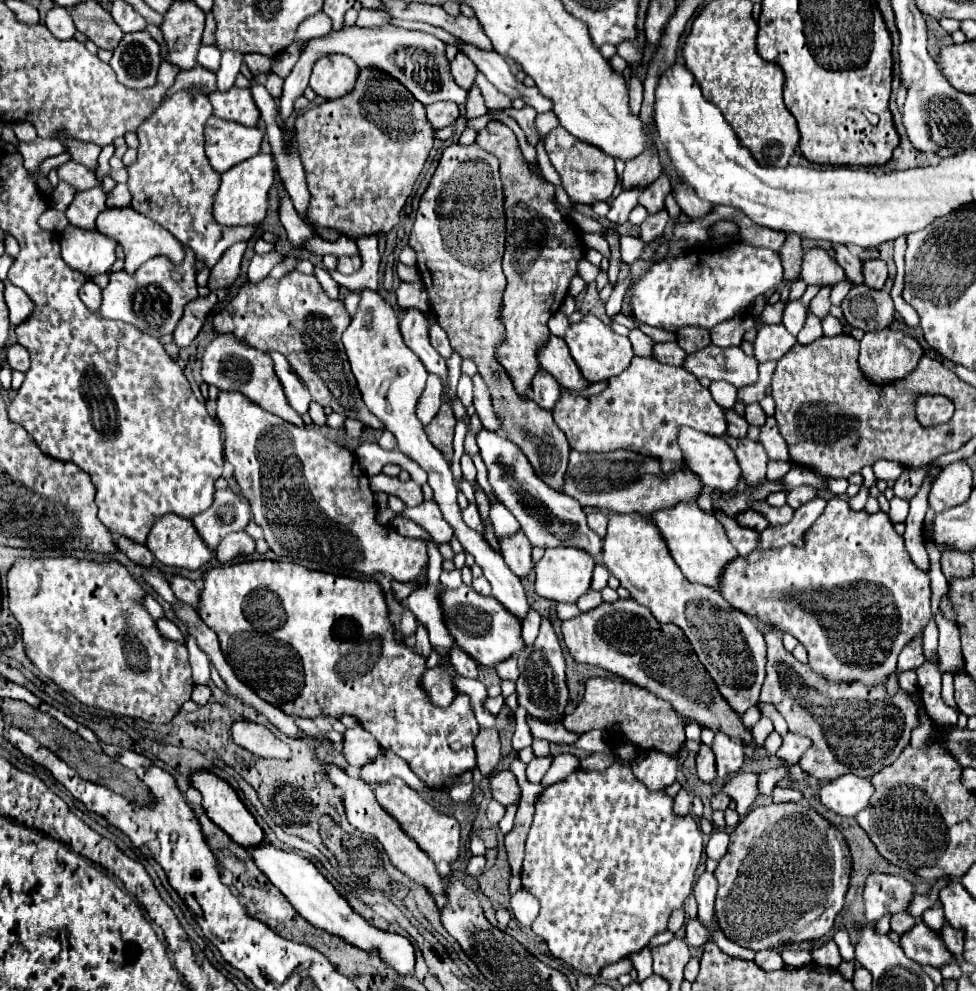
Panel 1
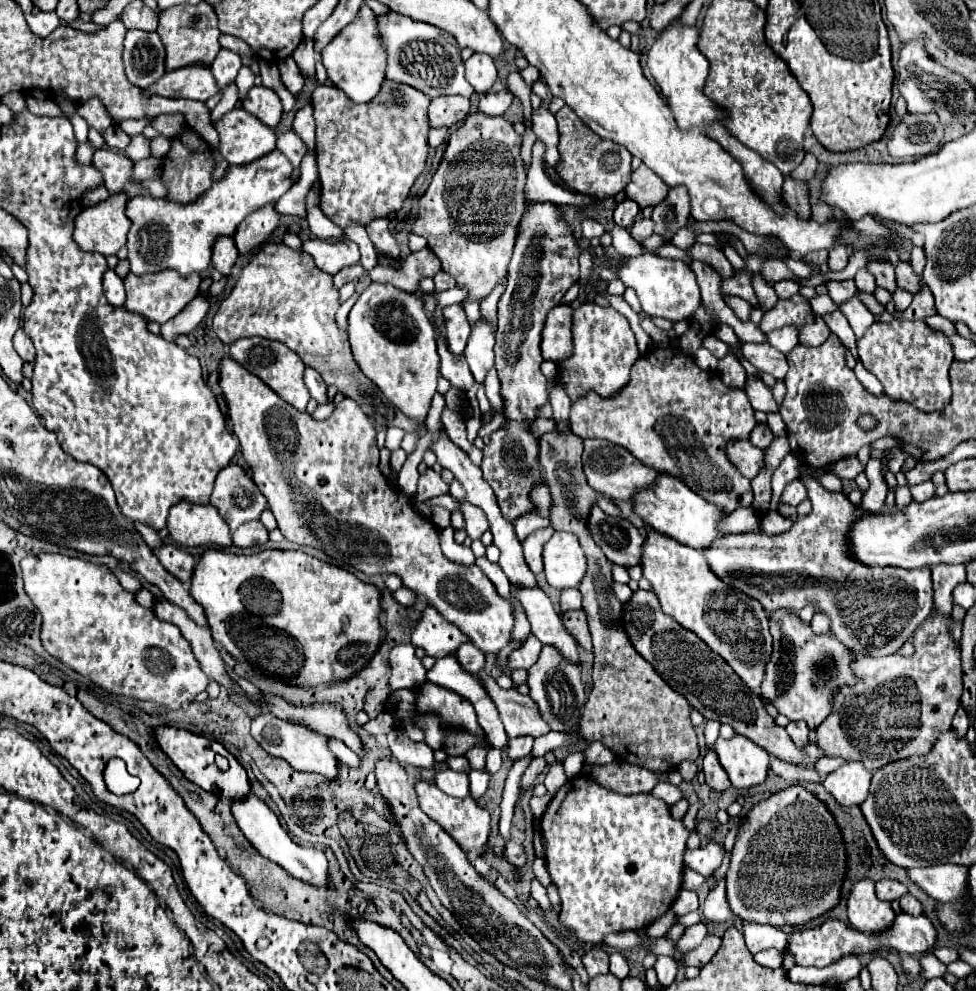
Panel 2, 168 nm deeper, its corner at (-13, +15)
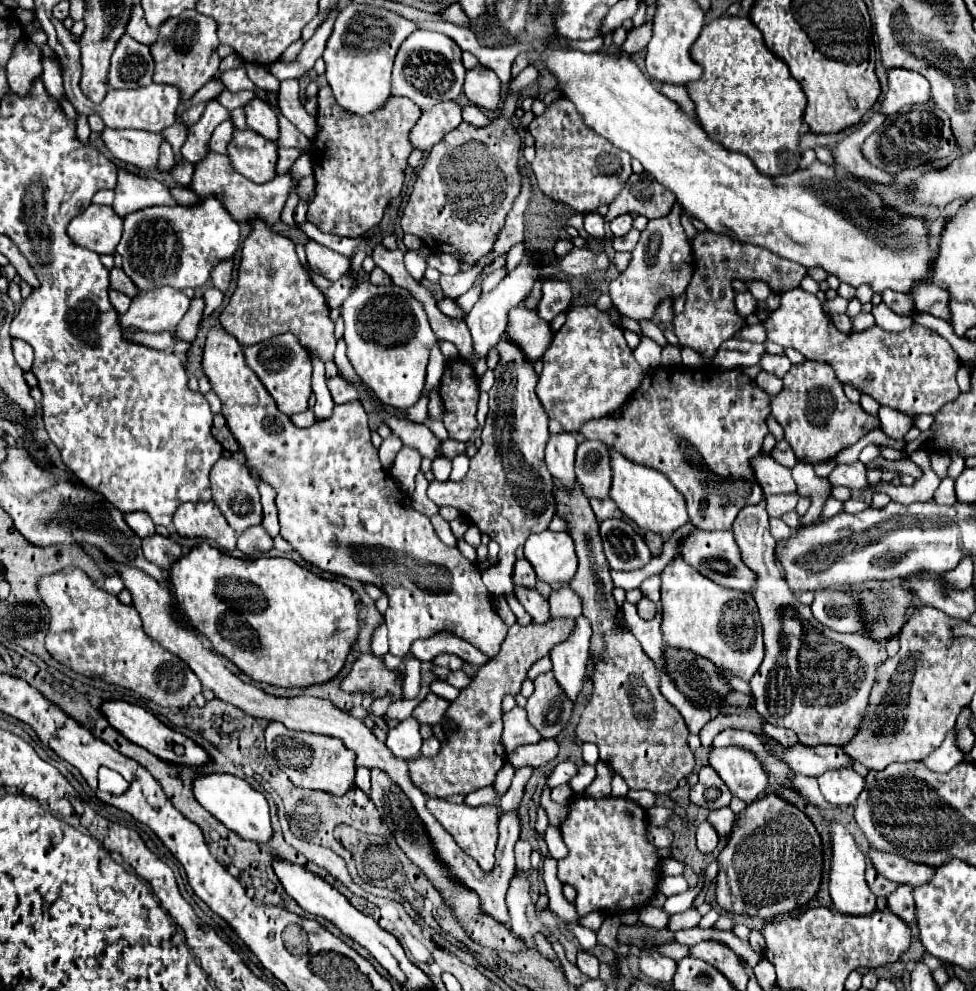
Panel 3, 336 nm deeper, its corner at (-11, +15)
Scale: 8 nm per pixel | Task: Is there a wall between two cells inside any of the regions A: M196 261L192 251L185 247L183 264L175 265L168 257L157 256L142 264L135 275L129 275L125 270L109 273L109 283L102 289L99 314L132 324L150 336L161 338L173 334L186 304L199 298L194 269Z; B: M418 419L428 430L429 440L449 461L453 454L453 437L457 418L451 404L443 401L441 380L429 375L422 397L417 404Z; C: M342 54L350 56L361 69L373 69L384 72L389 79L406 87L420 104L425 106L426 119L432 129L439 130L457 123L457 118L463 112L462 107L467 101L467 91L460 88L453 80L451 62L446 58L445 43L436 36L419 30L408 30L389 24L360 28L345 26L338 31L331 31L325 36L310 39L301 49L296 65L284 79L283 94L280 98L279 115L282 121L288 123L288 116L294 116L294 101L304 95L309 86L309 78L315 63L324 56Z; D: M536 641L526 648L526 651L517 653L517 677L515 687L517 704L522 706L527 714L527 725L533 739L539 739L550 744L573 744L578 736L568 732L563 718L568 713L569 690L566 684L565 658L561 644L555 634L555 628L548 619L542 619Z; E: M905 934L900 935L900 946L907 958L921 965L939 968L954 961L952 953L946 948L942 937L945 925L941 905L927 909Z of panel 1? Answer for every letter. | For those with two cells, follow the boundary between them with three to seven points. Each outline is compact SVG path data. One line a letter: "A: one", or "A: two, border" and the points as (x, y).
A: one
B: two, border (444, 402), (427, 425), (427, 428)
C: two, border (425, 107), (436, 101), (450, 100), (461, 108)
D: two, border (528, 718), (537, 718), (544, 722), (562, 723)
E: two, border (919, 921), (925, 923), (941, 936)

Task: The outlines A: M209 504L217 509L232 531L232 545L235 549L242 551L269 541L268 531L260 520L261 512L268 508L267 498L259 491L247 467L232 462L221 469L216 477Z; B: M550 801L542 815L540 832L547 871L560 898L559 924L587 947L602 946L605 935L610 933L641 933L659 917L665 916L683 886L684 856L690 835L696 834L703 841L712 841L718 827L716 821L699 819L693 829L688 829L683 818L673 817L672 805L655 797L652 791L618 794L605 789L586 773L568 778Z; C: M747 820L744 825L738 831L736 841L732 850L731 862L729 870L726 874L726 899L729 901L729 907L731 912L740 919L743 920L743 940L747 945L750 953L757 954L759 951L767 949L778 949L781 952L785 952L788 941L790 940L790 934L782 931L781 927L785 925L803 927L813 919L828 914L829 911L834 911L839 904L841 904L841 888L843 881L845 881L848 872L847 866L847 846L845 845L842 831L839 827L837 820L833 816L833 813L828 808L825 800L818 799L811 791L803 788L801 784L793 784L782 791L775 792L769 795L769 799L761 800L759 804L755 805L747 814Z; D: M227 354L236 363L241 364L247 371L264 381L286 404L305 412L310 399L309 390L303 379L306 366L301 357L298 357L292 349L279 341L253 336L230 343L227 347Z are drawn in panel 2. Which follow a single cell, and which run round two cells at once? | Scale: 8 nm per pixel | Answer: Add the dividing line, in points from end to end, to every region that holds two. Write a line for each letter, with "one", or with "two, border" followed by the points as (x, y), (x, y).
A: two, border (259, 520), (247, 520), (232, 532)
B: one
C: two, border (743, 922), (766, 923), (778, 928)
D: one

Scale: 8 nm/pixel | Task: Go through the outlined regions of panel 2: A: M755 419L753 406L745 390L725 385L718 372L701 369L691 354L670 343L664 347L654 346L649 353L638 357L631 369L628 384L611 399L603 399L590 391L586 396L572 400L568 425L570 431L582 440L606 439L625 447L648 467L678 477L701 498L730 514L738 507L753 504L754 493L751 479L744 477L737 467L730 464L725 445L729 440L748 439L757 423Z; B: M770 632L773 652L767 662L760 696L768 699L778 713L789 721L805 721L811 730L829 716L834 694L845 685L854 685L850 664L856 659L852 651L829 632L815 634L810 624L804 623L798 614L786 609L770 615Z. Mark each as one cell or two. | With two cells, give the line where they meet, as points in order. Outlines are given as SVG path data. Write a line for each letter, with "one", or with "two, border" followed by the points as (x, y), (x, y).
A: one
B: one

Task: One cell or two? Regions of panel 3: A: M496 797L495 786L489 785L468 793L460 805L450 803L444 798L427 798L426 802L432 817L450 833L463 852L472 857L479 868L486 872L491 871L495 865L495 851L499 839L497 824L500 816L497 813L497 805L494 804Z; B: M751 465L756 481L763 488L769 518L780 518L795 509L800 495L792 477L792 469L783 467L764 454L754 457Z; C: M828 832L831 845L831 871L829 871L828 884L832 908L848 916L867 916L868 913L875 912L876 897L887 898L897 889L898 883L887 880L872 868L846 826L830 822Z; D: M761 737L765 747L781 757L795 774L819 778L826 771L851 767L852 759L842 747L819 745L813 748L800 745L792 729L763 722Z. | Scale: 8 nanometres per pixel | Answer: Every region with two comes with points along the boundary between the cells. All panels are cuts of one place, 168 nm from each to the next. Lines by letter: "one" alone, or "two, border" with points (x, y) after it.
A: two, border (462, 803), (471, 806), (487, 803), (493, 804)
B: two, border (797, 493), (790, 492), (764, 496)
C: two, border (869, 863), (864, 870), (864, 880), (868, 888), (876, 896)
D: two, border (763, 738), (770, 737), (784, 747), (790, 747), (797, 741)

